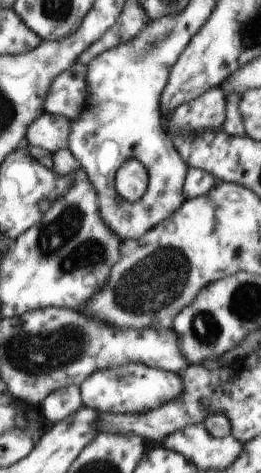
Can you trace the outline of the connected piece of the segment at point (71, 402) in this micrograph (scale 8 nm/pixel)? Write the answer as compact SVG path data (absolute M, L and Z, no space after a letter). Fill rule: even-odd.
M77 385L67 389L55 390L39 407L39 414L51 422L61 423L64 419L75 415L82 408L82 397Z

